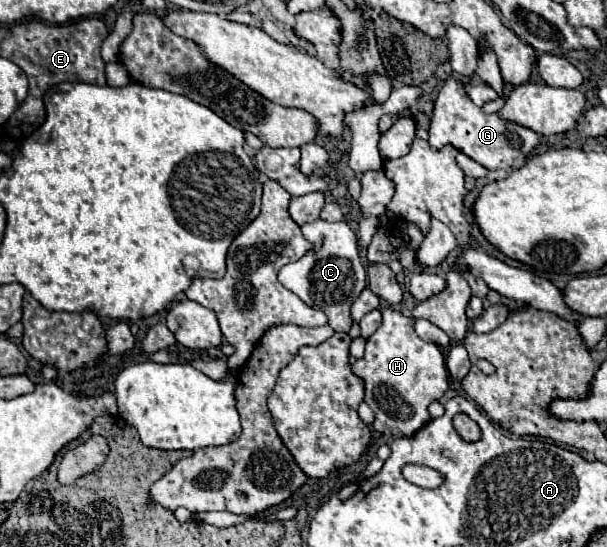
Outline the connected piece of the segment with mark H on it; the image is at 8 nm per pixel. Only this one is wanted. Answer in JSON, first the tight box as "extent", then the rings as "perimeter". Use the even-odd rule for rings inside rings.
{"extent":[353,309,449,437],"perimeter":[[[385,309],[381,327],[367,339],[363,359],[353,363],[353,373],[365,383],[365,403],[373,409],[373,429],[391,437],[413,435],[429,417],[429,403],[441,399],[449,387],[449,375],[441,349],[417,337],[413,319]]]}

